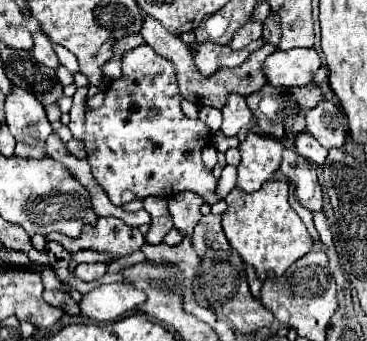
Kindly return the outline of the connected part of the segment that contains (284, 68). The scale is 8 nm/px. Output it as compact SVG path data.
M313 48L275 50L263 64L263 72L273 86L321 86L327 68Z

